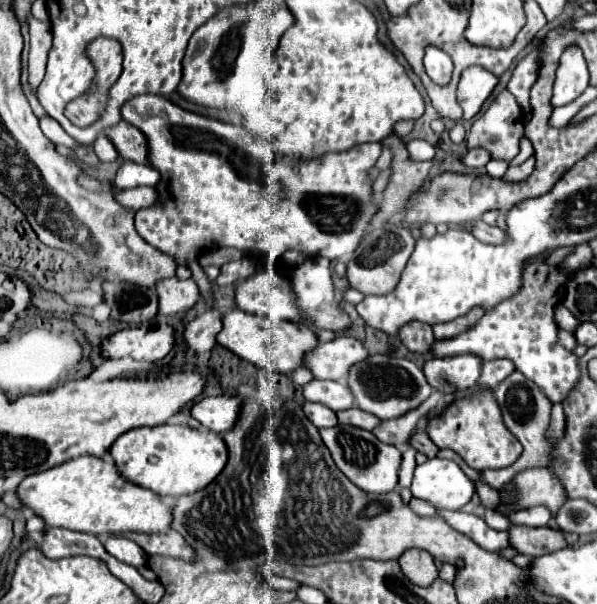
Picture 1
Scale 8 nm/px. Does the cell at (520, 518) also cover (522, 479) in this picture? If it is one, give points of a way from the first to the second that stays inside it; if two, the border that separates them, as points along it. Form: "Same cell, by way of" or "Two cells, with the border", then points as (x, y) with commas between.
Two cells, with the border (518, 510), (544, 505), (545, 507), (548, 507), (551, 510), (552, 516)

